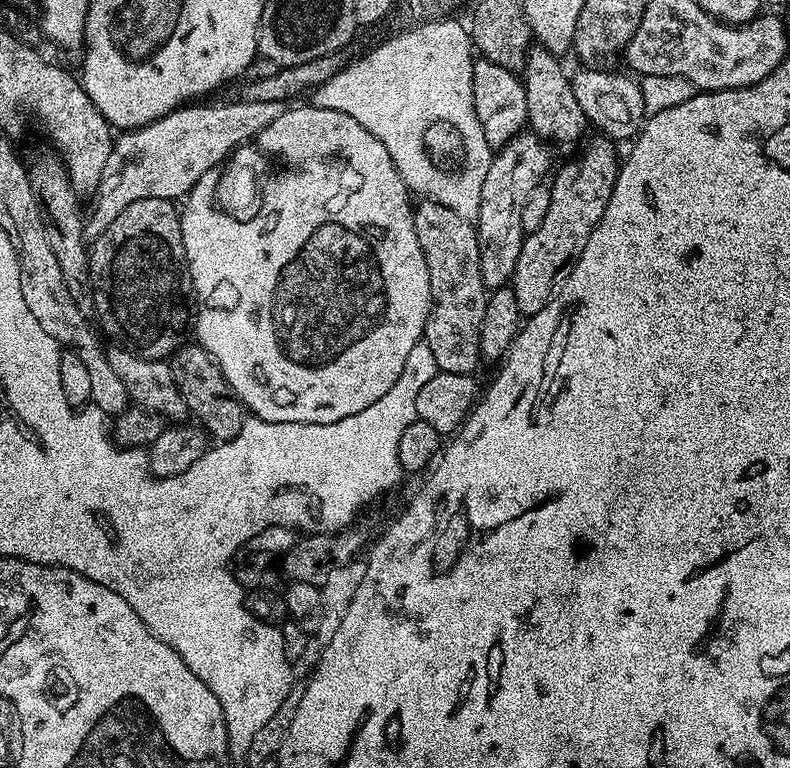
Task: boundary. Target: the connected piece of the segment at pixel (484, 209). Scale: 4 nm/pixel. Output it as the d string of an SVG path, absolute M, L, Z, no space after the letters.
M525 130L503 144L492 157L490 170L486 170L486 179L482 181L482 202L474 221L476 236L480 240L480 265L485 289L503 288L512 279L526 235L522 226L522 206L526 206L530 190L541 183L544 175L549 175L551 150L542 137L531 130Z

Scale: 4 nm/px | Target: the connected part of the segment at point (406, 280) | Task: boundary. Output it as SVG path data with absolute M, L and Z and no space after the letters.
M285 107L274 122L270 122L258 137L258 147L265 157L277 156L284 164L292 167L292 172L280 172L272 181L267 181L260 197L260 214L255 220L236 220L214 203L217 181L212 172L202 174L190 189L182 204L180 225L184 243L184 259L188 266L188 277L192 280L194 300L199 307L194 312L195 339L216 360L228 385L237 398L244 403L251 415L266 422L298 422L299 424L329 424L342 418L358 414L366 406L378 402L402 374L406 357L416 344L421 343L426 318L430 310L430 274L422 246L418 246L418 234L414 230L414 200L404 180L398 174L386 146L378 142L366 126L358 126L350 114L342 114L329 108Z

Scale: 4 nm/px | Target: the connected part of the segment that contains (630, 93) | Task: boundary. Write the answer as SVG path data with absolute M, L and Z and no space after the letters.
M587 66L581 67L579 70L581 72L573 71L570 79L574 98L578 98L578 106L582 106L582 114L588 120L589 125L593 129L596 127L597 133L607 136L613 142L628 139L631 141L639 133L646 119L639 83L631 75L628 77L623 76L620 72L612 72L616 70Z

